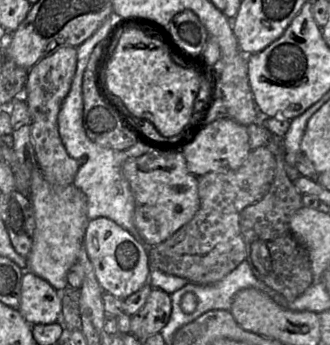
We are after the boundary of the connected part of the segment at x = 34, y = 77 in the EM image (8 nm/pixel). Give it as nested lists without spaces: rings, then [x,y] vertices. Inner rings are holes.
[[[59,46],[33,65],[24,86],[25,102],[31,117],[31,137],[38,167],[45,179],[54,185],[72,184],[79,168],[67,153],[59,135],[57,117],[69,93],[77,67],[77,47]]]

